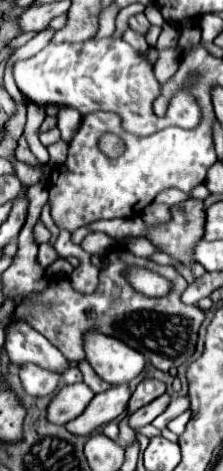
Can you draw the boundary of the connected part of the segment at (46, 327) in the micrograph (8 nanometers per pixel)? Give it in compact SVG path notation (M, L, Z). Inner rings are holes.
M118 245L108 255L108 267L100 273L100 283L96 293L82 295L70 287L68 279L52 279L48 289L44 293L32 295L24 307L16 309L16 315L26 319L36 331L40 331L54 347L66 355L66 359L82 361L84 349L82 349L82 335L96 327L106 335L112 335L132 349L140 351L156 369L170 371L172 367L184 365L196 349L198 329L204 321L204 311L198 305L184 305L180 301L182 291L188 287L184 277L174 269L174 265L156 265L144 257L136 257L130 251L126 251L122 245ZM130 267L146 267L154 269L162 275L166 275L174 283L174 291L164 297L148 297L140 291L134 291L130 283L126 281L126 271Z

